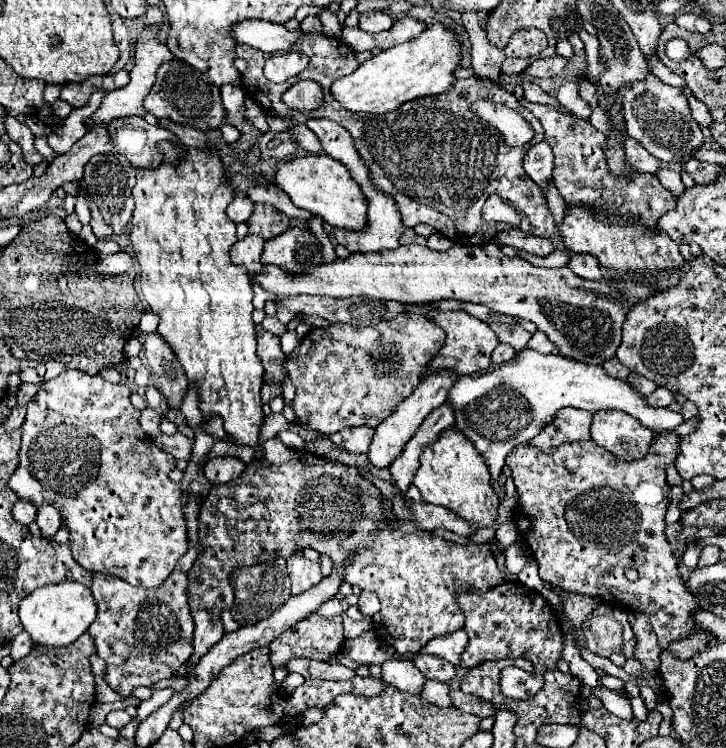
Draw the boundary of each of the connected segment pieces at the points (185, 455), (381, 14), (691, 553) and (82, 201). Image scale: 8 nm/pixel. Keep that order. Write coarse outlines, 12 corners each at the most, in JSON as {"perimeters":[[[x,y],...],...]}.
{"perimeters":[[[182,433],[152,439],[176,459],[192,457],[192,439]],[[381,9],[362,13],[358,27],[380,33],[394,25],[394,17]],[[694,543],[686,549],[682,563],[692,571],[698,563],[700,547]],[[82,193],[76,197],[76,215],[84,225],[90,221],[88,201]]]}

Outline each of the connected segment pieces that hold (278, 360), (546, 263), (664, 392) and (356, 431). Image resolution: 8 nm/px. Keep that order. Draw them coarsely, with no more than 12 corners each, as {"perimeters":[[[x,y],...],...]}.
{"perimeters":[[[258,331],[258,357],[264,381],[282,383],[286,355],[280,337]],[[518,251],[522,259],[536,267],[566,267],[570,257],[564,251],[550,253],[548,257]],[[658,387],[646,397],[652,407],[668,407],[674,401],[672,391]],[[350,427],[330,435],[336,447],[368,453],[374,429]]]}

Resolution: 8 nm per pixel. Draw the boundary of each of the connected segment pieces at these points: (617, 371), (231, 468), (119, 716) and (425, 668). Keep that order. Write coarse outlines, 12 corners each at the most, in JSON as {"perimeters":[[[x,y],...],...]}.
{"perimeters":[[[618,359],[606,361],[604,371],[610,377],[626,381],[628,371]],[[236,457],[208,459],[204,475],[212,485],[240,477],[246,465]],[[124,710],[110,712],[106,723],[120,730],[131,721]],[[434,655],[414,657],[426,679],[450,681],[456,667]]]}

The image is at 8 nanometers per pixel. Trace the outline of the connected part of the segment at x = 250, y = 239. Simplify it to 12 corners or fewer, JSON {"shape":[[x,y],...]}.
{"shape":[[248,235],[230,249],[232,263],[260,273],[262,237]]}

